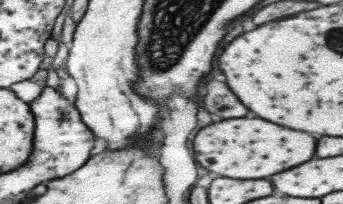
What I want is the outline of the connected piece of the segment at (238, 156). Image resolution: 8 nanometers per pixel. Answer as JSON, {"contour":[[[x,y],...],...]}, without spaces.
{"contour":[[[224,119],[220,123],[206,125],[192,139],[194,159],[208,171],[230,179],[262,179],[284,169],[296,167],[314,155],[314,139],[306,133],[278,127],[274,123],[254,119]]]}

